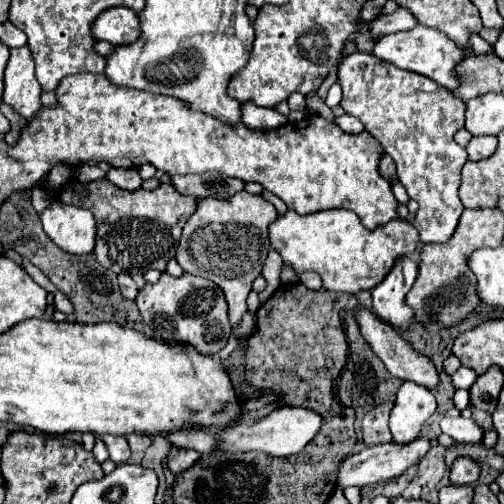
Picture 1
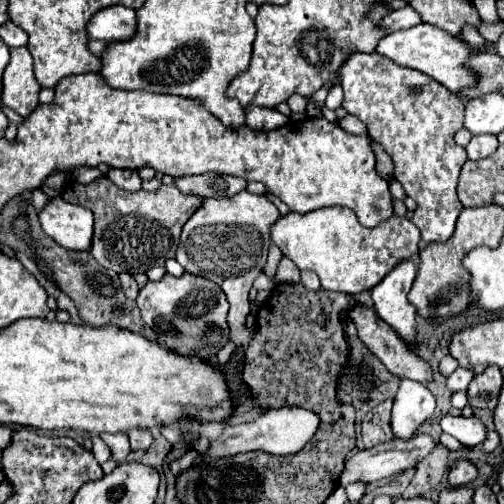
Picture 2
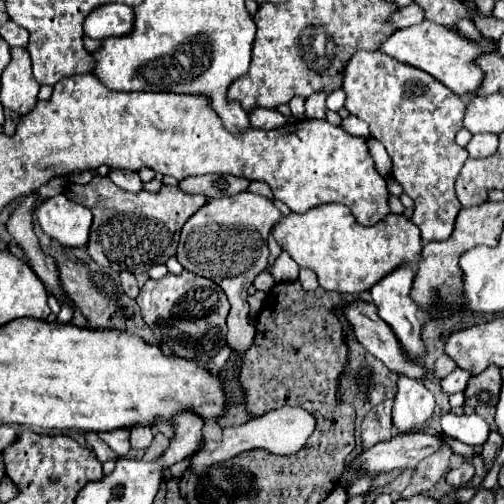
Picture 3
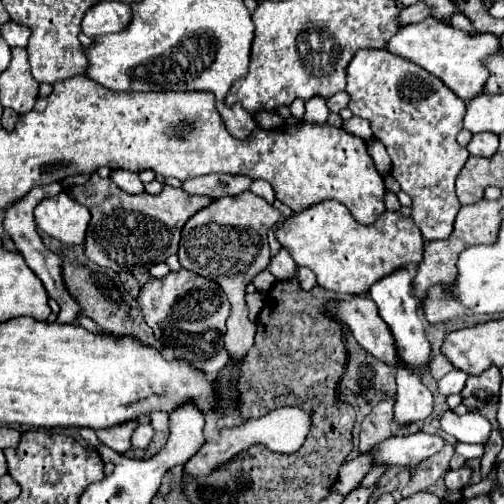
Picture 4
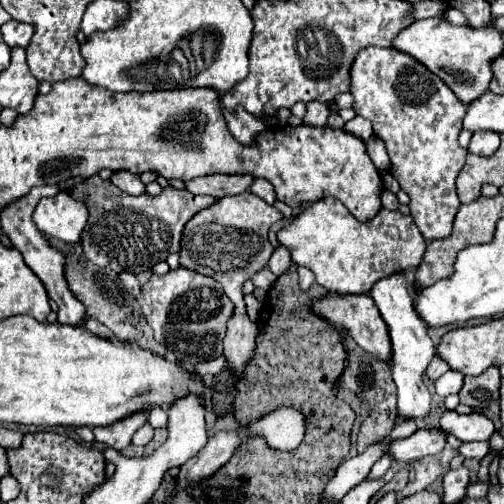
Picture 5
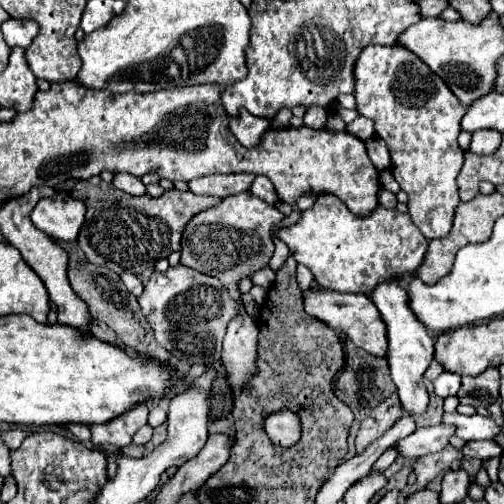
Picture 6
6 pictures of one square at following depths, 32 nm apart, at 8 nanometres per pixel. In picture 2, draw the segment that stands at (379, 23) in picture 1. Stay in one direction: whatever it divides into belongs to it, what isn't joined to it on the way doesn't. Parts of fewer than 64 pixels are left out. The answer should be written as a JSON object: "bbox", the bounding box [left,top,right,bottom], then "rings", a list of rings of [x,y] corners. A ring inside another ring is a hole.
{"bbox":[380,6,420,32],"rings":[[[408,6],[390,12],[390,14],[380,22],[380,26],[390,28],[392,32],[394,32],[394,30],[412,28],[412,26],[416,26],[416,24],[420,24],[420,14],[418,14],[414,8],[408,8]]]}

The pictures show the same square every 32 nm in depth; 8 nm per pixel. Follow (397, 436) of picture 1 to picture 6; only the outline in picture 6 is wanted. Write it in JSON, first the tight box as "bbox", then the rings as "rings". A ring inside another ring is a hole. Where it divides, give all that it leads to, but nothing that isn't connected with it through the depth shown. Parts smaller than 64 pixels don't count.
{"bbox":[372,280,434,414],"rings":[[[388,280],[388,282],[378,284],[376,292],[372,294],[372,300],[376,308],[380,310],[380,316],[386,324],[386,332],[388,332],[386,358],[390,364],[390,376],[398,388],[402,408],[408,414],[422,414],[428,406],[428,392],[422,382],[422,376],[434,358],[434,340],[426,332],[424,324],[420,324],[416,316],[412,316],[412,310],[408,308],[406,288],[400,286],[400,280]]]}

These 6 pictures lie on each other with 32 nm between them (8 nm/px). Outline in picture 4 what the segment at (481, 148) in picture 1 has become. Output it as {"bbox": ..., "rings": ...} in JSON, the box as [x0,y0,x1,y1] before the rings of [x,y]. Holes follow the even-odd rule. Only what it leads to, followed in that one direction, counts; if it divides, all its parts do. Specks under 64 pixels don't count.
{"bbox":[468,132,498,156],"rings":[[[492,132],[474,134],[468,144],[468,152],[472,156],[492,156],[496,150],[498,150],[498,136]]]}

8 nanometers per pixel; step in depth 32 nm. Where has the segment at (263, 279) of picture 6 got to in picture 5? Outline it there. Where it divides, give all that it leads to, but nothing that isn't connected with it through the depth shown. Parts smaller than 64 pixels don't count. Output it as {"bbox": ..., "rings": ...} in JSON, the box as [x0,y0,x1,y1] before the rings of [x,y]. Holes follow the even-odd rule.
{"bbox":[252,268,276,290],"rings":[[[264,268],[262,272],[256,272],[256,276],[252,276],[254,286],[256,288],[262,288],[262,290],[268,290],[274,284],[274,280],[276,280],[276,276],[268,268]]]}

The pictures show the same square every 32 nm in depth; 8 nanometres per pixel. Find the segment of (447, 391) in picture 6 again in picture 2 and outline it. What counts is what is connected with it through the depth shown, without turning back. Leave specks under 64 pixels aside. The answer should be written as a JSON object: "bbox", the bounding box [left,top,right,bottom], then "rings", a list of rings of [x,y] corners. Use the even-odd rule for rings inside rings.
{"bbox":[446,368,474,392],"rings":[[[456,368],[448,378],[446,378],[446,388],[450,392],[456,392],[456,390],[466,390],[470,380],[474,378],[474,374],[466,368]]]}

